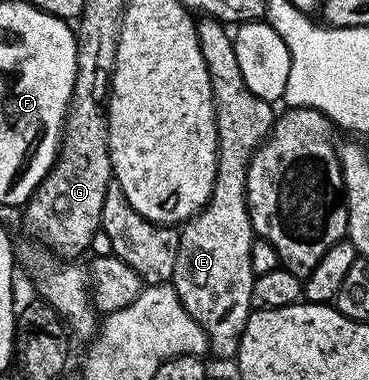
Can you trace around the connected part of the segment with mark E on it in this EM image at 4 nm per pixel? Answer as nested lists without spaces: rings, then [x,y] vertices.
[[[202,17],[197,20],[200,53],[204,57],[204,65],[208,69],[208,77],[214,94],[214,116],[218,122],[218,164],[216,165],[216,181],[212,185],[212,193],[205,207],[181,224],[178,237],[178,256],[174,266],[172,286],[180,297],[184,309],[204,329],[209,354],[218,359],[233,360],[238,353],[238,338],[244,333],[244,325],[252,310],[252,285],[256,268],[254,268],[254,243],[256,236],[250,220],[250,210],[246,204],[246,182],[248,167],[260,144],[266,139],[274,127],[276,111],[269,103],[265,103],[248,85],[244,85],[244,76],[240,73],[240,65],[236,62],[234,39],[227,28],[217,18]]]

